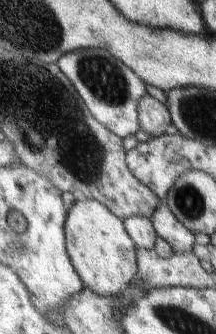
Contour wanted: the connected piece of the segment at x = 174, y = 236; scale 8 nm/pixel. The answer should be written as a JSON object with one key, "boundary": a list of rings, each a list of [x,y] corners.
{"boundary":[[[166,199],[161,201],[152,220],[159,237],[168,241],[176,253],[194,252],[194,246],[197,244],[196,233],[188,229],[180,218],[174,215]]]}

